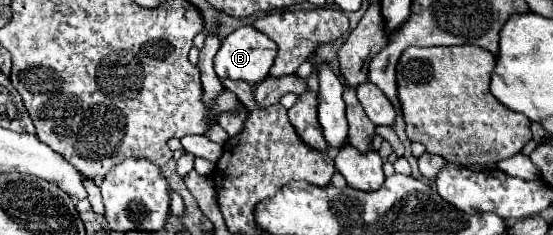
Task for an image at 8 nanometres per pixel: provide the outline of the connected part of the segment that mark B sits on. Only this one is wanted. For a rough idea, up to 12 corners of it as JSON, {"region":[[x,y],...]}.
{"region":[[254,27],[222,41],[214,71],[256,85],[268,77],[276,43]]}

